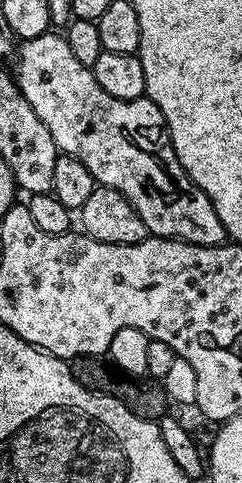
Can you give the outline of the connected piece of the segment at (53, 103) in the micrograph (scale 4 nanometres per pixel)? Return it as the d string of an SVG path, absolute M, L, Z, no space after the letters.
M46 33L34 39L24 40L16 48L16 59L17 87L23 93L23 97L27 97L27 105L31 105L35 113L39 113L39 121L47 125L47 133L51 133L58 152L83 161L83 165L87 165L87 173L91 173L94 184L123 193L123 197L127 197L135 213L139 213L150 236L184 239L186 243L208 247L226 242L223 221L219 221L213 202L207 197L207 193L203 193L203 189L199 189L199 185L195 185L189 179L183 165L179 165L179 157L175 157L175 149L169 140L169 130L165 128L165 118L159 105L152 103L148 97L131 101L111 97L111 93L106 93L100 87L99 81L95 81L93 68L82 65L75 58L71 45L67 45L64 34L61 33Z

